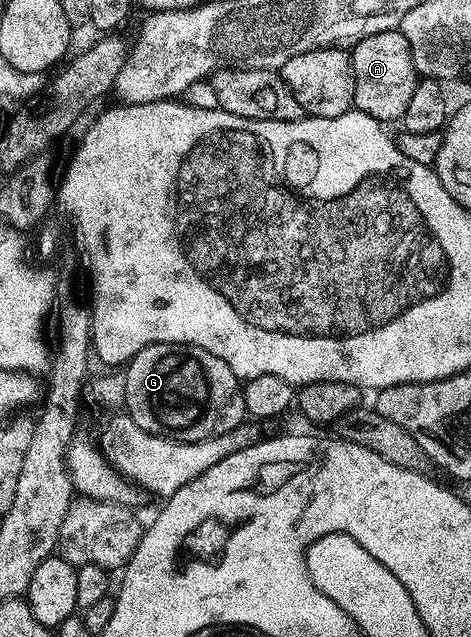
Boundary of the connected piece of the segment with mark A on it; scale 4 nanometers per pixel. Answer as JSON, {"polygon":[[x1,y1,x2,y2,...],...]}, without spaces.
{"polygon":[[400,29,379,31,379,35,367,35,367,39,353,46,351,56,355,75,353,108,382,123,400,122,419,80,417,68,411,59,411,47]]}

